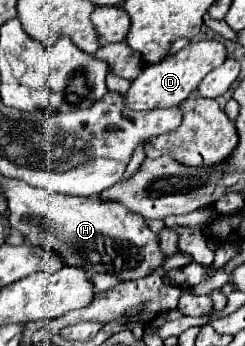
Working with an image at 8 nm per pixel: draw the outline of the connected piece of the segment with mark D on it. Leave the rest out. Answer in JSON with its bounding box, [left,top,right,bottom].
[126,39,226,109]

